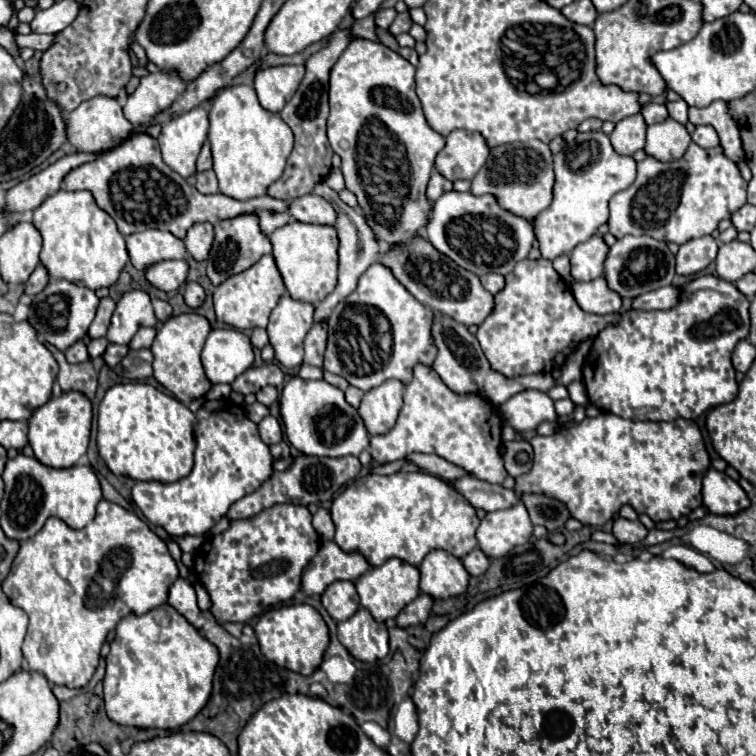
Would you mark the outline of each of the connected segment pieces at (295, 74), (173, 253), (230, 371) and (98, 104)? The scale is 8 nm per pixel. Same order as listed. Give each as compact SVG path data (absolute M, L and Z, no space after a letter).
M276 66L260 70L254 78L254 88L260 104L268 112L280 112L284 104L294 96L302 76L304 66Z
M148 230L136 232L126 238L126 248L130 262L136 270L144 270L162 260L182 260L186 258L184 242L170 232Z
M236 328L210 330L202 350L202 366L212 384L232 384L252 362L254 352L246 334Z
M96 96L92 100L82 102L76 110L64 116L64 124L66 124L66 142L76 152L88 154L100 154L104 150L110 150L134 134L134 126L124 118L122 106L108 96Z

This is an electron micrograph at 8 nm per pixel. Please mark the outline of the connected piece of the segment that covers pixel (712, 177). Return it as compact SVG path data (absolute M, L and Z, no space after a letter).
M692 142L684 158L668 164L646 156L638 164L632 186L612 196L608 228L614 238L632 234L684 244L692 238L712 234L720 220L744 206L746 186L748 182L740 176L736 164L724 156L720 146L706 150Z

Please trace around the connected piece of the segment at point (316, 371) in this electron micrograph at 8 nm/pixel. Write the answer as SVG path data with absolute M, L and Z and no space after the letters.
M302 364L300 366L298 376L302 379L309 380L309 379L322 379L323 378L323 370L322 368L314 367L308 364Z

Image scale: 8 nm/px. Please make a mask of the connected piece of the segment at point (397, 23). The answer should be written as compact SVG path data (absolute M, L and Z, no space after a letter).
M402 12L402 14L398 14L396 16L396 20L390 24L390 32L394 34L394 36L398 36L398 34L402 34L402 32L408 32L410 30L410 26L412 26L412 20L410 20L410 14L408 12Z

